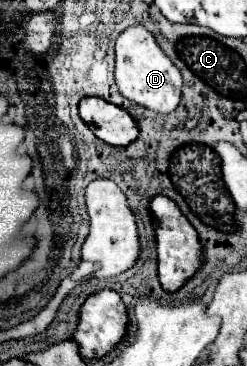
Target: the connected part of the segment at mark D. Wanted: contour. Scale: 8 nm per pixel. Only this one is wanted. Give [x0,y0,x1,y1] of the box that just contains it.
[116,25,182,115]

